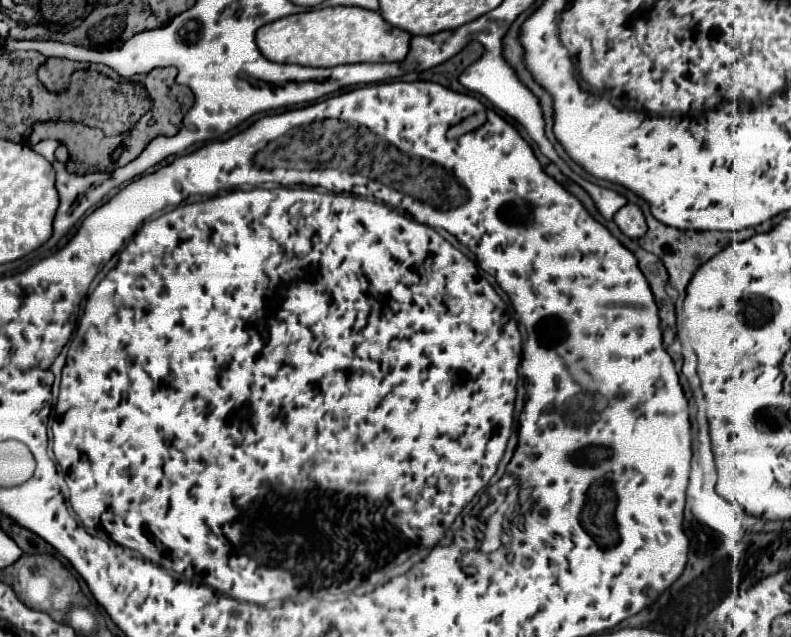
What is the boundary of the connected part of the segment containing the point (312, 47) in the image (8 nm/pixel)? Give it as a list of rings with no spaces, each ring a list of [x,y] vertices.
[[[326,7],[272,21],[256,31],[256,45],[268,61],[306,67],[336,67],[346,63],[396,63],[410,51],[412,35],[392,27],[378,11],[360,7]]]

